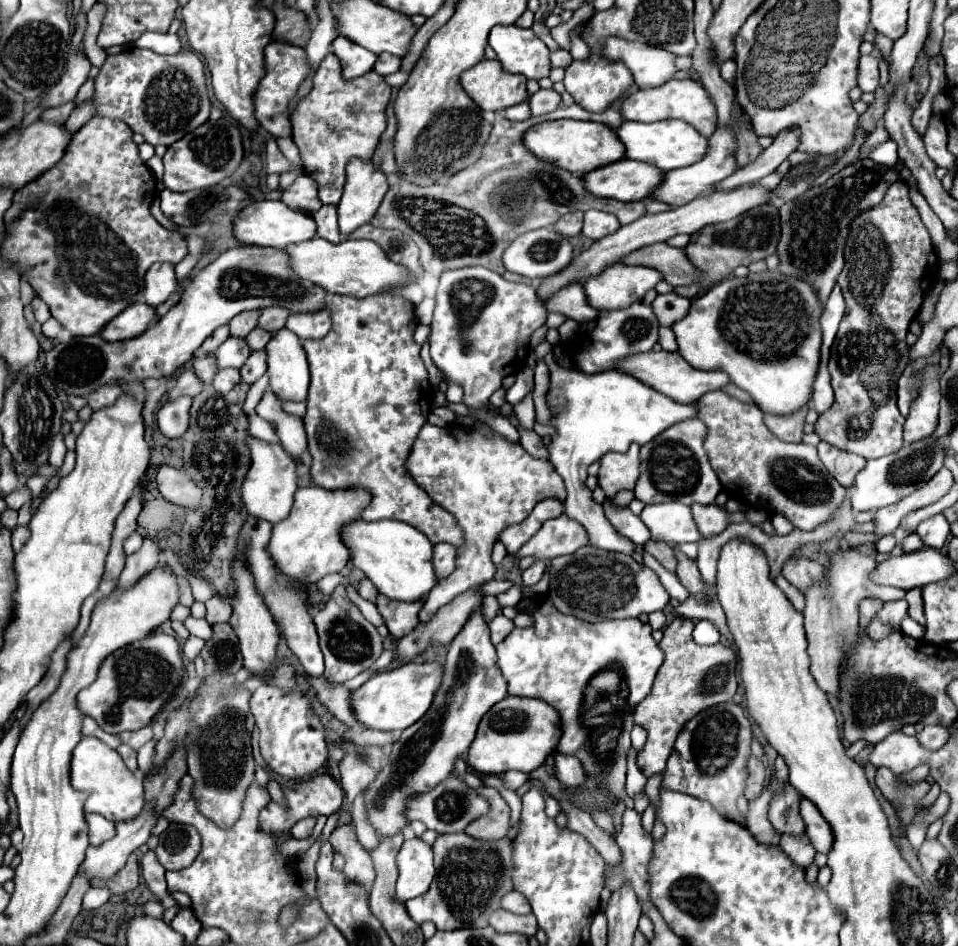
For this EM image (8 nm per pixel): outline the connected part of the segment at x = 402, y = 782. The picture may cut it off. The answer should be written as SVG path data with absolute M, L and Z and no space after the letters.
M479 607L471 613L471 619L467 619L463 631L459 631L459 635L449 645L443 683L427 715L399 735L391 747L385 767L365 791L367 817L377 835L395 835L409 823L403 813L407 799L415 793L433 789L453 771L455 759L467 753L471 741L475 739L481 717L505 697L507 683L497 669L497 653L489 639L487 621Z

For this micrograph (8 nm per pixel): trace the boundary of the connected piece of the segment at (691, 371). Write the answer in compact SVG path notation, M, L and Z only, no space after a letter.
M649 351L649 353L639 353L639 355L631 355L631 359L623 359L617 365L619 371L631 373L637 379L643 379L643 383L651 385L657 391L663 391L667 397L675 399L677 403L697 403L705 393L715 391L715 389L723 389L731 383L731 379L727 379L727 375L723 375L723 371L699 371L695 367L691 367L679 353L669 353L669 351Z

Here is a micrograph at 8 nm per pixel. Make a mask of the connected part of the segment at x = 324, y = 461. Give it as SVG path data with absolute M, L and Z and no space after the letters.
M379 293L367 299L333 295L329 309L333 319L329 335L319 341L303 341L311 371L307 413L303 417L303 423L307 431L307 449L313 457L313 483L329 491L365 489L369 491L371 501L361 513L363 521L405 521L423 531L431 543L449 543L460 547L464 539L461 529L455 523L455 517L433 503L429 495L411 479L405 467L411 447L421 427L427 423L427 415L433 407L427 369L419 357L421 345L417 345L413 339L417 327L413 313L415 305L397 293Z

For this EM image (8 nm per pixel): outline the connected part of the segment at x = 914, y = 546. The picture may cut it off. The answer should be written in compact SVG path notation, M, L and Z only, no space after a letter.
M911 533L903 539L903 553L913 553L913 551L919 551L923 549L923 541L919 539L919 535Z

